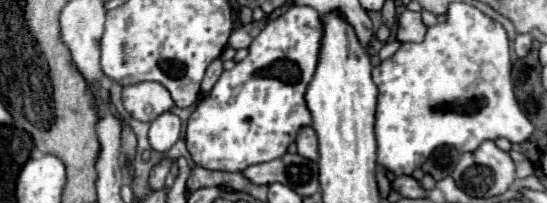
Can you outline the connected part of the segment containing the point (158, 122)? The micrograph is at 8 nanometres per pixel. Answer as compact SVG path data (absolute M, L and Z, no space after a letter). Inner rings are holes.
M165 112L163 116L155 118L149 128L149 142L153 150L167 152L179 140L179 128L181 128L181 122L171 112Z

